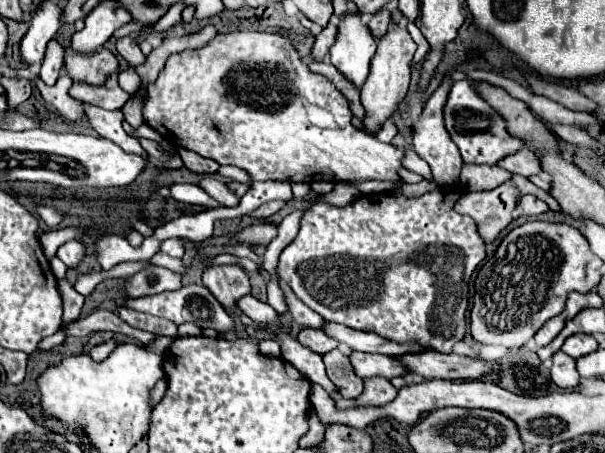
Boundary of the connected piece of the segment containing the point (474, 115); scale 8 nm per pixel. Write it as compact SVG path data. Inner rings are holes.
M454 81L444 105L444 121L452 141L458 145L464 163L486 163L496 165L502 157L518 151L522 141L508 135L504 119L470 87L470 81Z

